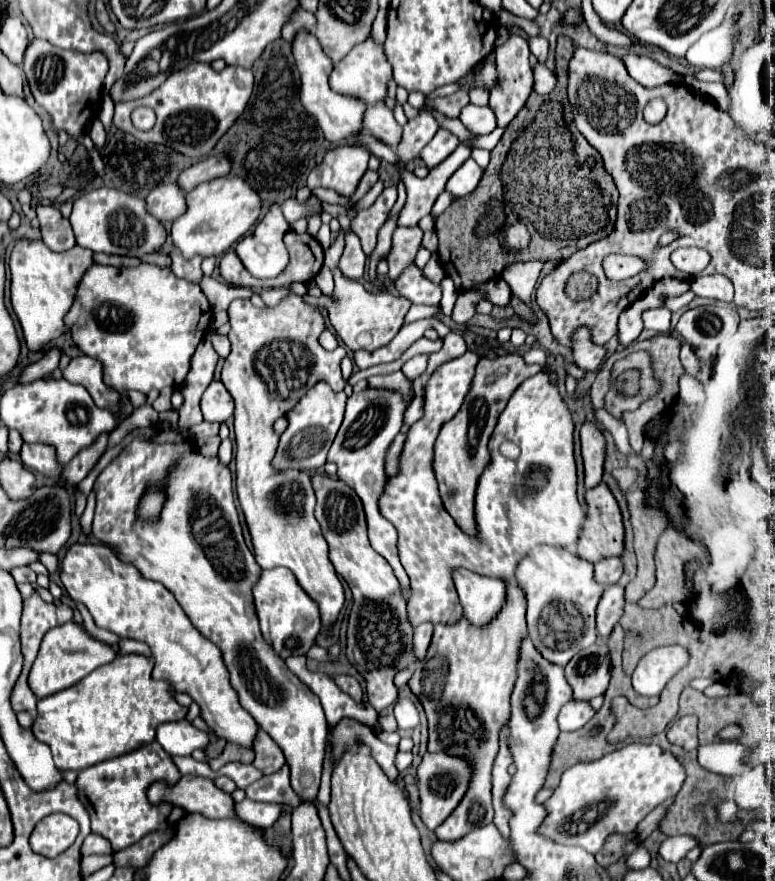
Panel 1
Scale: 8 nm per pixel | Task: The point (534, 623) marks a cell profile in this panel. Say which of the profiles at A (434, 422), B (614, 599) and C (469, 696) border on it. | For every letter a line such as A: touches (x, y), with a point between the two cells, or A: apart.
A: touches (550, 545)
B: touches (595, 614)
C: touches (526, 607)

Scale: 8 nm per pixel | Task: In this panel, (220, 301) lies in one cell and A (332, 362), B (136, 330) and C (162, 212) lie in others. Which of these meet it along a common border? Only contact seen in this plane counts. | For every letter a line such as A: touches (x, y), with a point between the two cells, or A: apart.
A: touches (236, 299)
B: touches (205, 297)
C: apart

